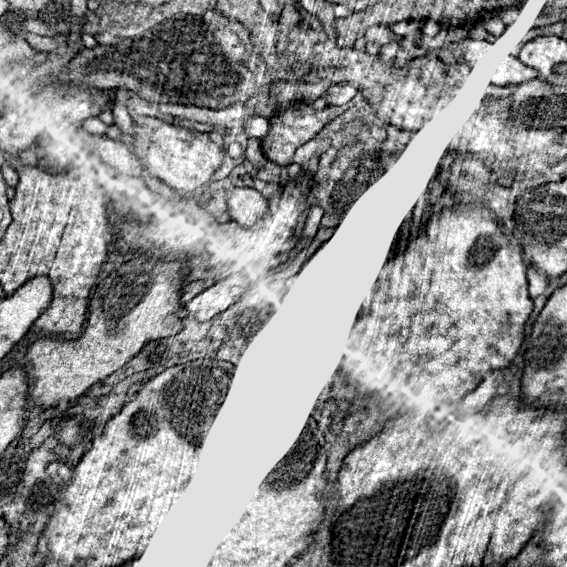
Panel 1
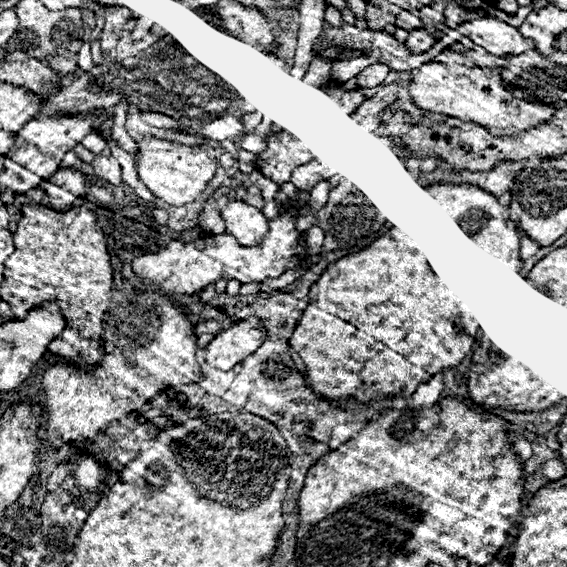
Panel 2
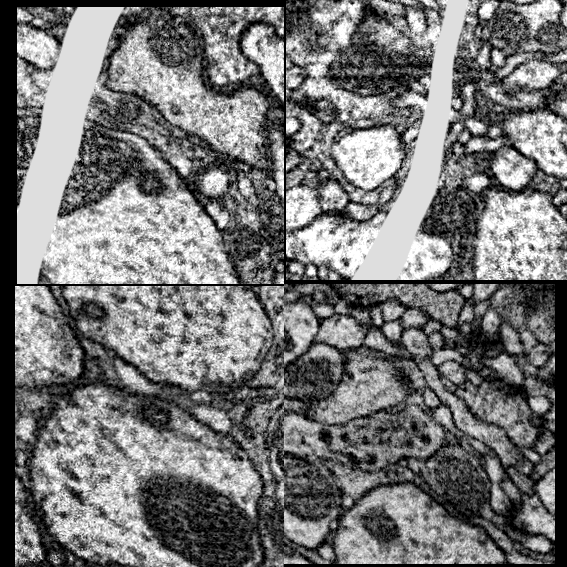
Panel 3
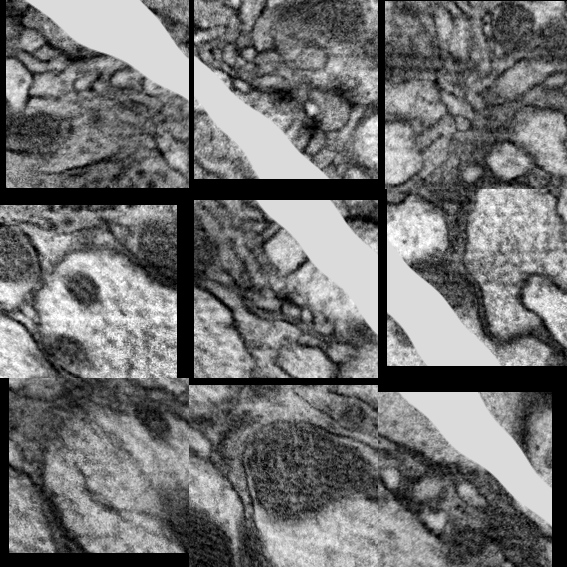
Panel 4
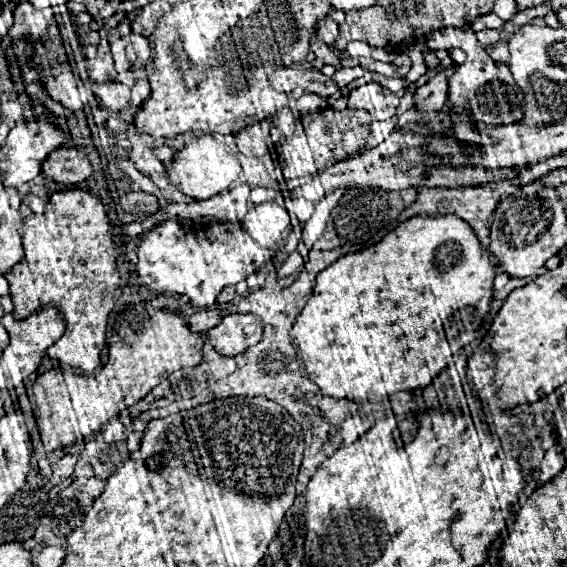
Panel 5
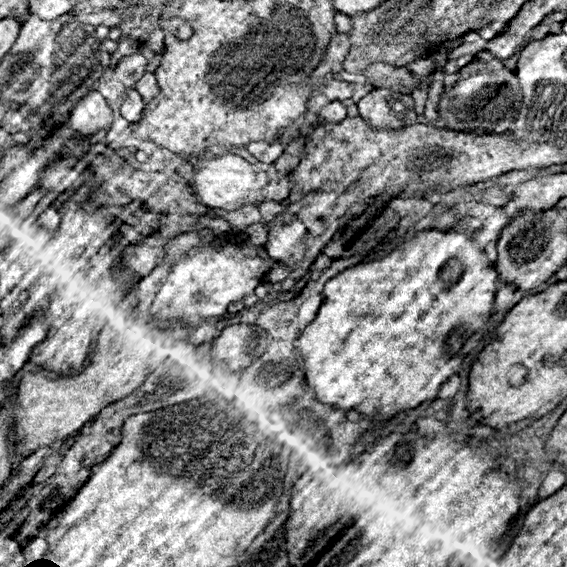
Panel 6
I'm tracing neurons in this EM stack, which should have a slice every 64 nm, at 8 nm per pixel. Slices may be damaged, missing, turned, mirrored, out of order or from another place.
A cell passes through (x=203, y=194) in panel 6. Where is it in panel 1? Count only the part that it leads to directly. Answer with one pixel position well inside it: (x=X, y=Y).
(x=186, y=160)

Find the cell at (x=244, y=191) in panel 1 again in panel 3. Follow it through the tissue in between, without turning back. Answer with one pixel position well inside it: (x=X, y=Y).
(x=297, y=209)

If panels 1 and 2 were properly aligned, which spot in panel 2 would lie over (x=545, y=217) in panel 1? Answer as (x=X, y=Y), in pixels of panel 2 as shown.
(x=545, y=190)

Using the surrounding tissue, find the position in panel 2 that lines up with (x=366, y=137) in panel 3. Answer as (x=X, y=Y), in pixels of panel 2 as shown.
(x=185, y=155)

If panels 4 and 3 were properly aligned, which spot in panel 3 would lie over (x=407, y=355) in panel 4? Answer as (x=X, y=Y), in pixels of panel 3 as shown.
(x=169, y=74)

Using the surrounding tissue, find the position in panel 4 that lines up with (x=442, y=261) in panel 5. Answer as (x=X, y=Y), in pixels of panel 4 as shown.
(x=90, y=297)

